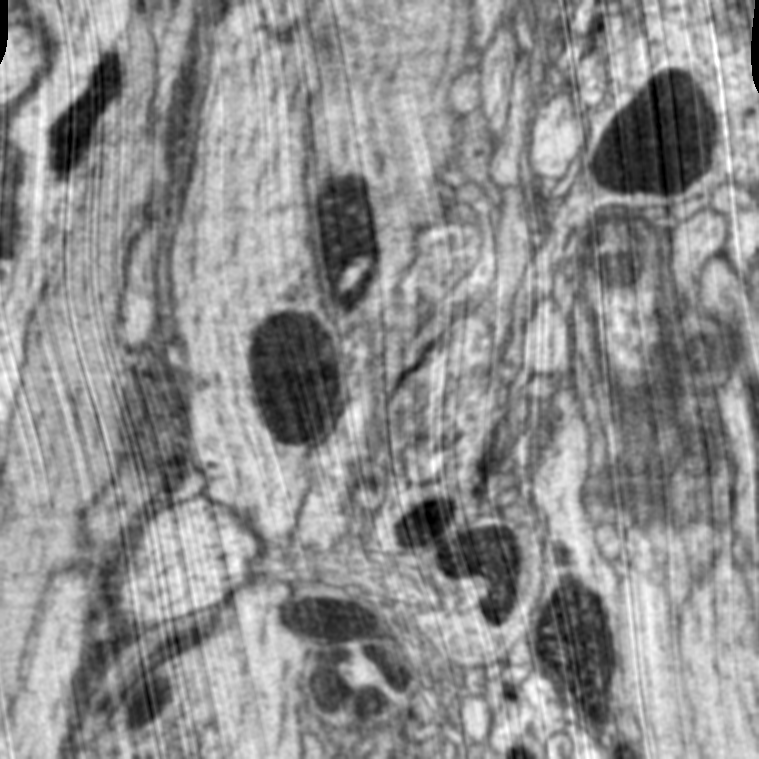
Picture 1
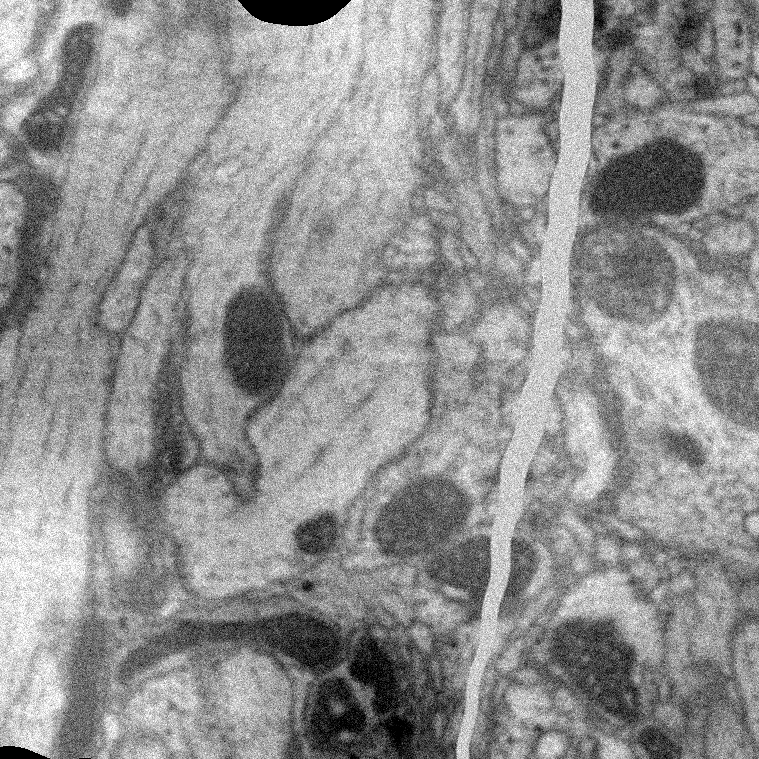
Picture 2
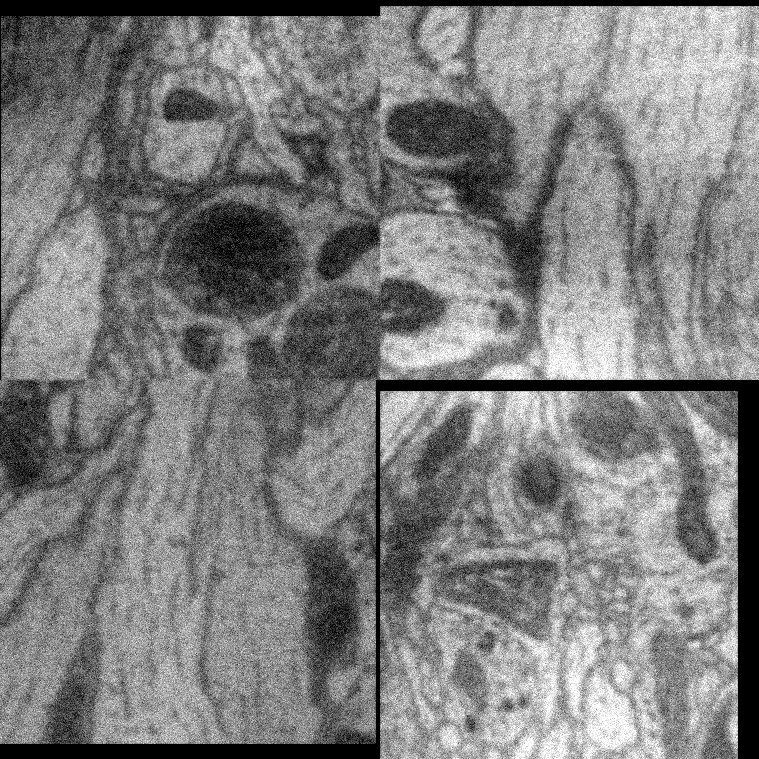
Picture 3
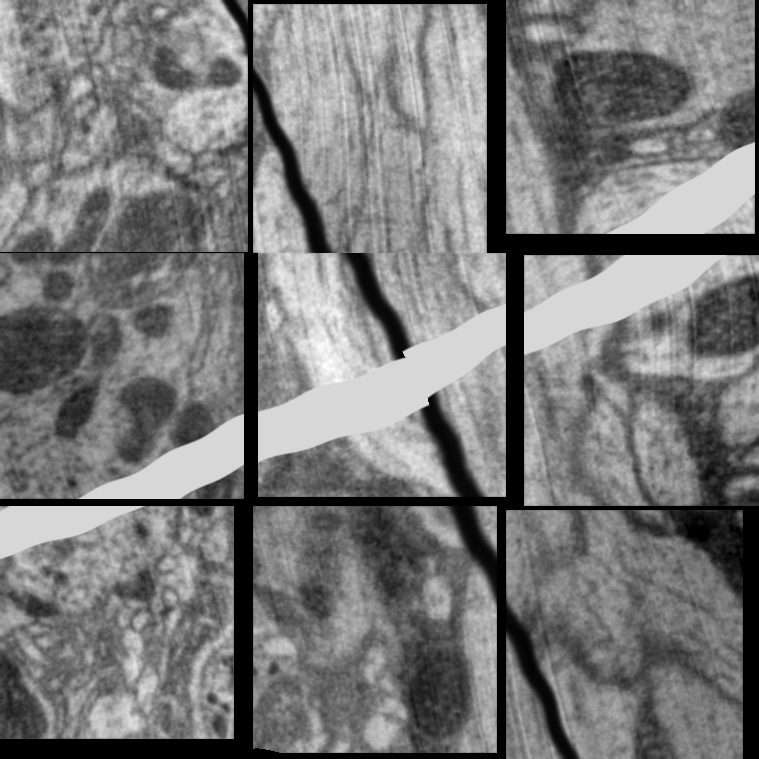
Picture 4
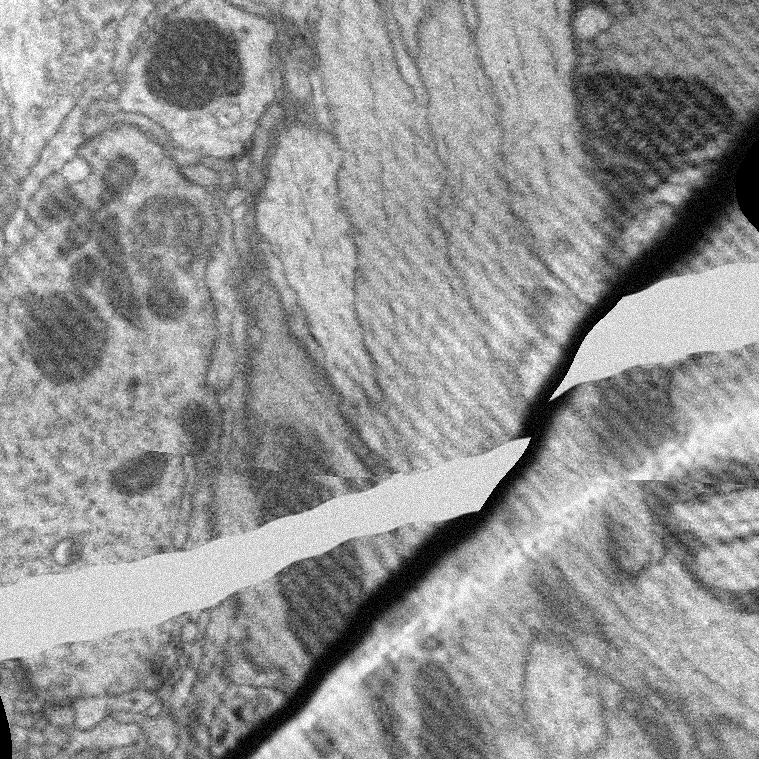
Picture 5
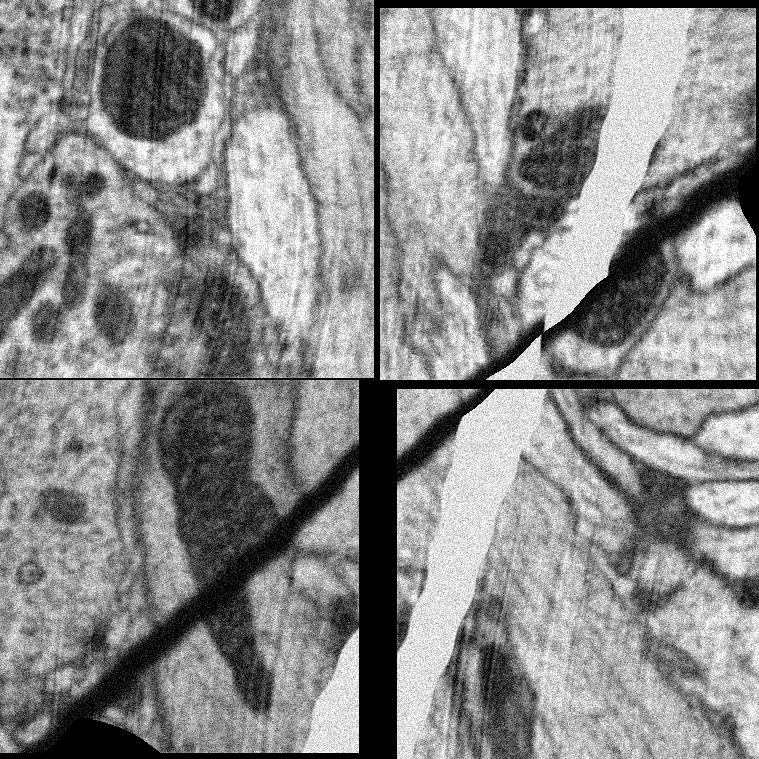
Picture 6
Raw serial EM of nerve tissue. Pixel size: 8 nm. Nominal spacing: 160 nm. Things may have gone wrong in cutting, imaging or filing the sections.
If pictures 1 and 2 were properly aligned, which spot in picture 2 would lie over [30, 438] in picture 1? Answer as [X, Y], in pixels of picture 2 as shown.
[11, 428]

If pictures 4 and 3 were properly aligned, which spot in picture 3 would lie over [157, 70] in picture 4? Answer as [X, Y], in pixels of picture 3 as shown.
[238, 103]

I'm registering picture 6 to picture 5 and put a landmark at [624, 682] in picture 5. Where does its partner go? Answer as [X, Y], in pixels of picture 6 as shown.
[658, 655]

